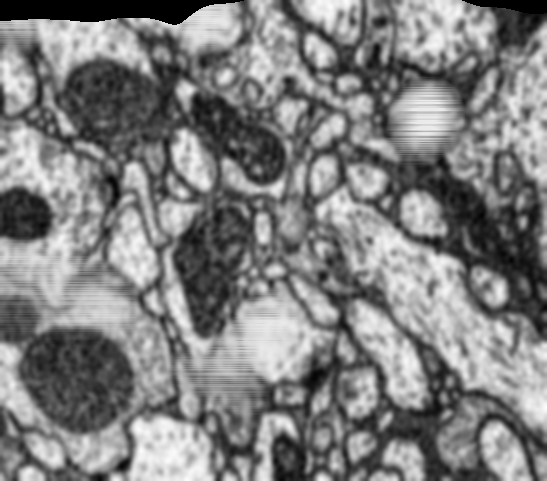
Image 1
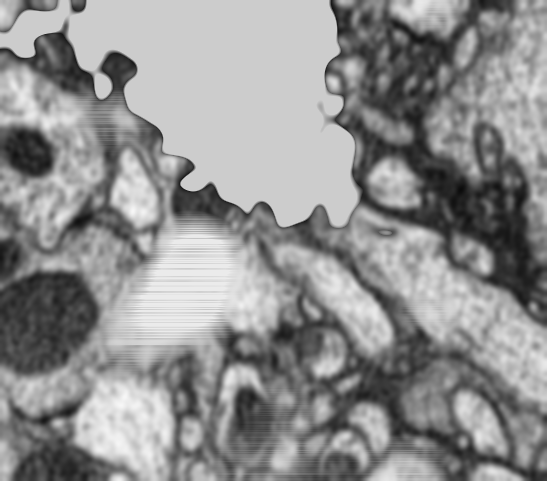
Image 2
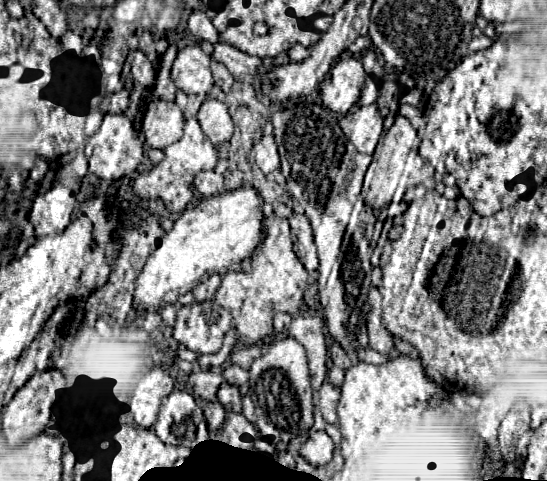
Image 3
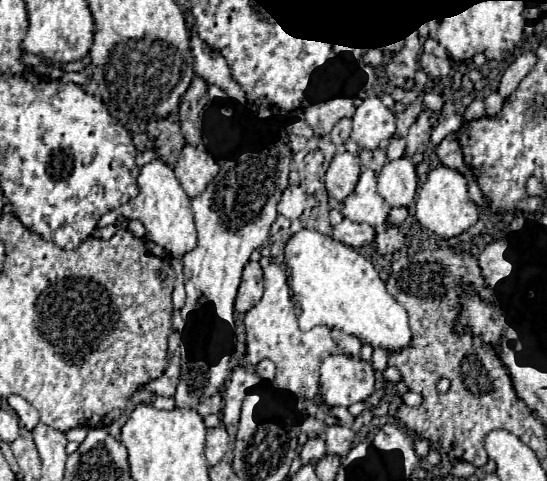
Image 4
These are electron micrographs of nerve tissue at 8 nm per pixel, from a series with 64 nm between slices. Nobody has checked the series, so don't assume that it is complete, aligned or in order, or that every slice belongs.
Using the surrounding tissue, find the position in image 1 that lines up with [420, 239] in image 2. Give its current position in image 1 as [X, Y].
[444, 269]

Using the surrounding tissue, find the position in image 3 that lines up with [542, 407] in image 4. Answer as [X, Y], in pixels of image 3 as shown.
[6, 346]

